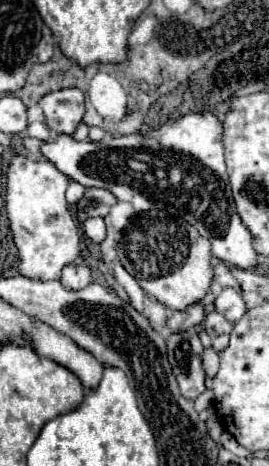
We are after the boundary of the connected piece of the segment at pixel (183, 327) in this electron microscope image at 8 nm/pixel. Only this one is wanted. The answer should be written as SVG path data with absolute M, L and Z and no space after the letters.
M203 303L191 305L185 311L175 311L169 319L167 319L167 327L169 331L187 331L197 327L201 321L205 319L205 311L203 311Z

